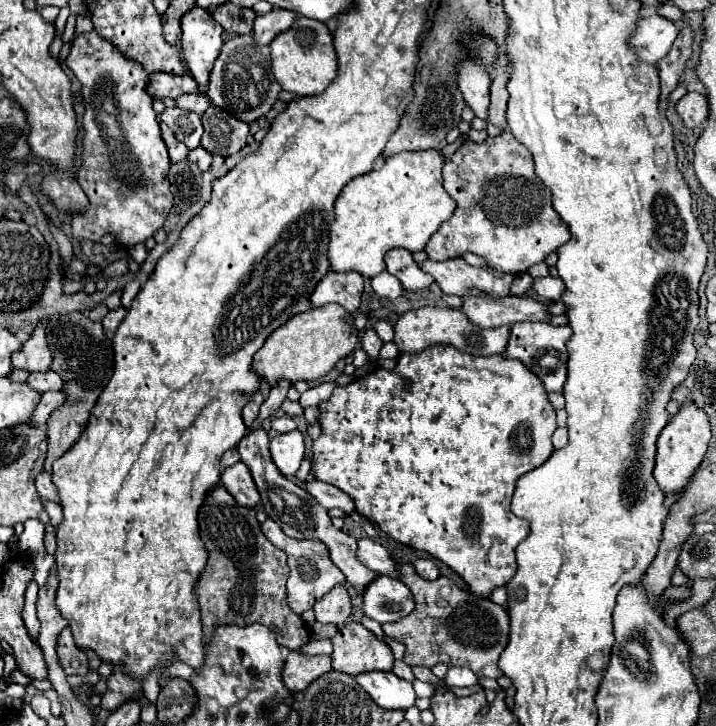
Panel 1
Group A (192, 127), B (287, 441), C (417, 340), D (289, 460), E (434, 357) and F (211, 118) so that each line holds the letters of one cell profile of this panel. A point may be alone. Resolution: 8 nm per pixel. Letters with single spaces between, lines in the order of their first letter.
A
B D
C
E
F

